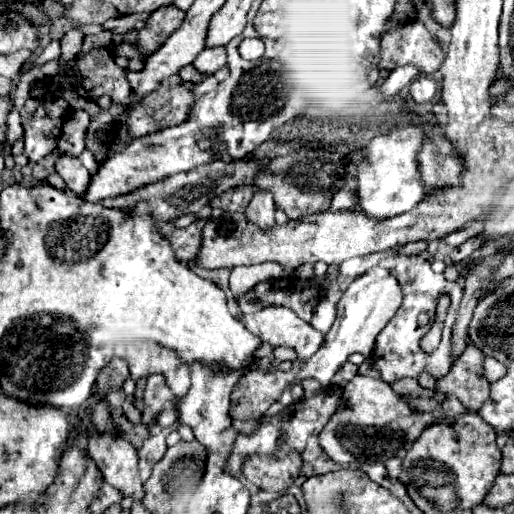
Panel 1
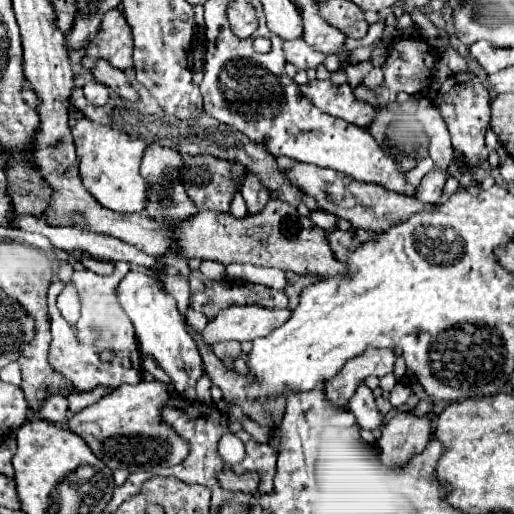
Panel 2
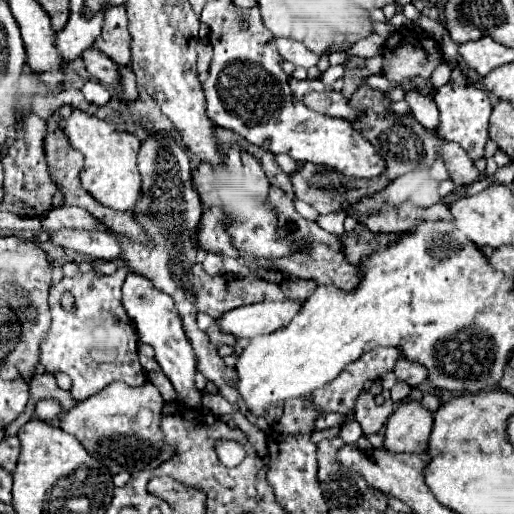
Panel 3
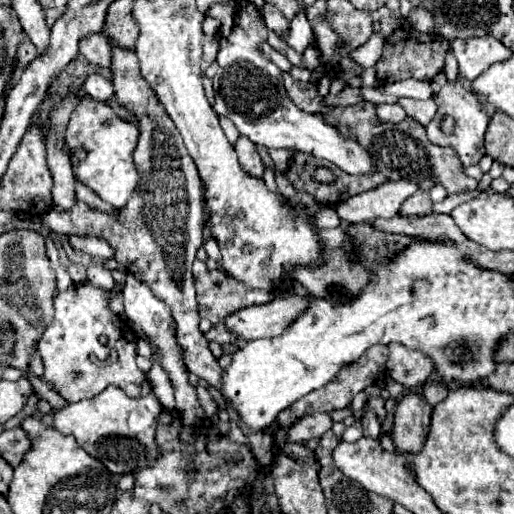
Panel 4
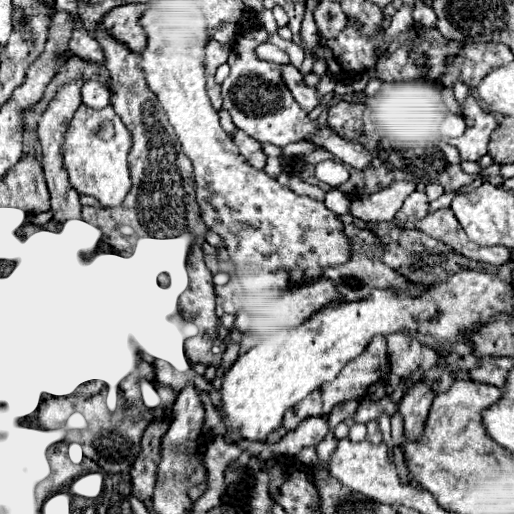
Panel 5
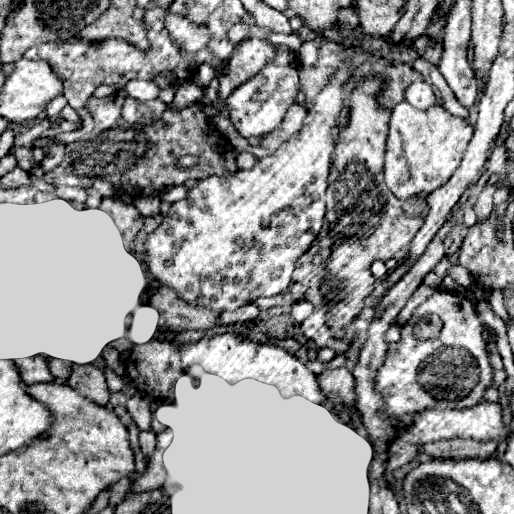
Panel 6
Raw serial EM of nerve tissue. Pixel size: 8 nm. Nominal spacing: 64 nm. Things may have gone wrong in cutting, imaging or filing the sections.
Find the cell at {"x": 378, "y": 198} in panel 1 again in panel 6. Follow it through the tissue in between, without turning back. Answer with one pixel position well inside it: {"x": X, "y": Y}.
{"x": 424, "y": 148}

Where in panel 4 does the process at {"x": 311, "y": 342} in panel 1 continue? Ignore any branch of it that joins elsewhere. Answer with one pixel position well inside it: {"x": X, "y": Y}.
{"x": 270, "y": 321}

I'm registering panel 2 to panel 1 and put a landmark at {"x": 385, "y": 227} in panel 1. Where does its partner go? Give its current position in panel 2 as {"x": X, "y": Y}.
{"x": 130, "y": 228}

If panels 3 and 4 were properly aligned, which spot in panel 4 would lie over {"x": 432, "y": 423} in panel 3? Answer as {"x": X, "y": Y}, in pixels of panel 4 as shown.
{"x": 432, "y": 425}

